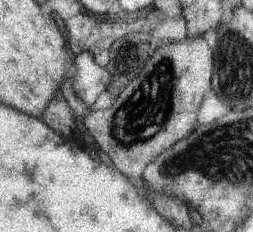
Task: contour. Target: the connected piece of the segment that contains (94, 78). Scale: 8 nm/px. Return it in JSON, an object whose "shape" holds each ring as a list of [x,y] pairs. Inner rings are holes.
{"shape":[[[86,50],[74,55],[73,91],[86,106],[96,101],[96,98],[108,85],[108,71],[93,61],[93,55]]]}

